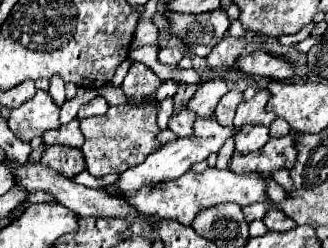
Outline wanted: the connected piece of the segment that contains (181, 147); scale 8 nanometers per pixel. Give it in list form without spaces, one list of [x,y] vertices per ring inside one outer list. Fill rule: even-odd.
[[[208,118],[208,120],[196,120],[194,122],[194,136],[192,138],[180,138],[180,140],[174,140],[174,142],[168,142],[164,144],[162,148],[158,148],[156,152],[152,152],[142,164],[136,164],[134,168],[128,168],[126,172],[122,172],[118,176],[118,180],[114,182],[114,194],[128,194],[128,192],[138,192],[140,188],[144,186],[158,186],[158,184],[164,184],[166,180],[174,180],[178,176],[182,176],[184,172],[188,172],[192,168],[192,164],[200,162],[200,160],[206,160],[212,152],[218,152],[220,146],[236,134],[236,128],[224,128],[220,126],[216,120]]]

